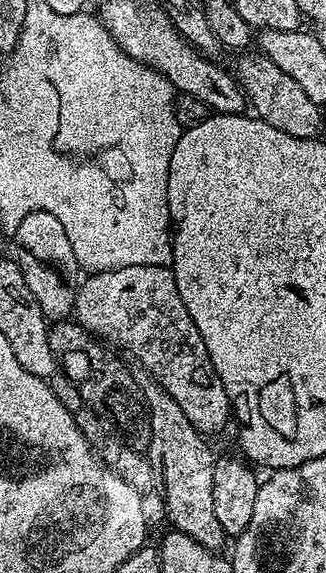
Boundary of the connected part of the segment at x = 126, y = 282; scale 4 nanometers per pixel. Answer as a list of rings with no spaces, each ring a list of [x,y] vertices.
[[[133,266],[132,268],[116,268],[115,270],[100,270],[89,275],[90,278],[81,283],[78,288],[78,295],[74,301],[73,317],[81,324],[83,331],[93,334],[95,339],[101,340],[103,343],[115,342],[118,346],[123,346],[144,369],[147,370],[149,377],[158,385],[168,392],[168,396],[172,396],[172,400],[176,400],[176,404],[180,404],[180,408],[184,412],[184,416],[188,416],[188,420],[192,424],[192,428],[196,428],[203,436],[211,436],[217,430],[222,430],[226,426],[226,421],[231,421],[232,407],[230,398],[226,394],[224,384],[220,384],[220,376],[216,376],[216,368],[212,364],[212,360],[208,356],[208,348],[204,344],[204,340],[200,336],[200,332],[196,332],[196,324],[192,324],[192,316],[188,316],[188,308],[184,308],[184,300],[180,300],[180,292],[176,288],[176,280],[174,279],[173,269],[164,266]]]

